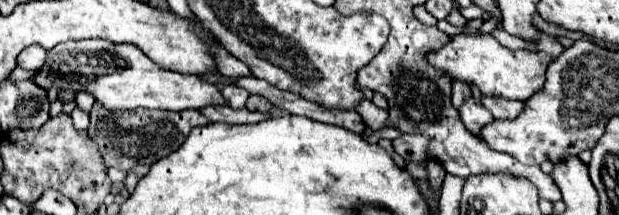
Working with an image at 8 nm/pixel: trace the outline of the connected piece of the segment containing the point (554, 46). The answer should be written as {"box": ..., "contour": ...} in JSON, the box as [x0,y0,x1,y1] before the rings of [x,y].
{"box":[533,35,563,57],"contour":[[[543,35],[541,41],[539,41],[537,45],[533,45],[533,47],[537,47],[537,49],[543,51],[543,53],[545,53],[545,51],[551,51],[551,53],[549,53],[551,57],[555,57],[555,55],[559,55],[559,53],[563,51],[561,43],[559,43],[555,37],[551,37],[551,35]]]}

